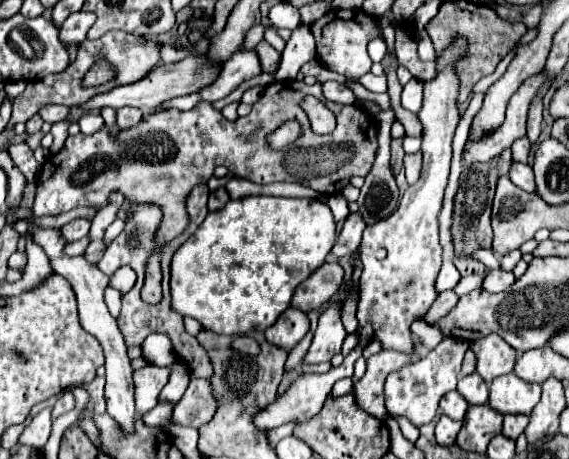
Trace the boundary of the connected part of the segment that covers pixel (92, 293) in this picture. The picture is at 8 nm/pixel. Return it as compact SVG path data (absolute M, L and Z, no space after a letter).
M29 225L27 233L31 235L31 239L43 247L45 255L49 257L51 269L59 275L63 275L75 295L77 295L77 303L79 303L79 323L81 327L91 333L103 347L105 351L105 369L107 369L107 385L105 385L105 401L107 401L107 413L117 421L117 425L123 429L123 433L133 433L135 429L135 421L137 421L137 411L135 411L135 401L133 401L133 367L131 361L127 357L127 347L123 341L123 335L117 327L117 321L111 317L105 301L103 301L103 289L109 285L109 277L105 277L105 273L101 273L101 269L93 263L89 263L85 257L69 257L63 253L63 247L67 245L65 237L61 235L61 229L57 227L39 227L39 225Z

